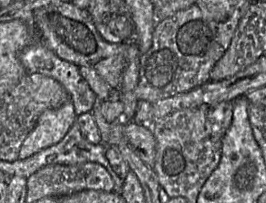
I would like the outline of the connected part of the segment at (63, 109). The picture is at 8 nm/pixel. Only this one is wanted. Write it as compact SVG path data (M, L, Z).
M69 99L56 109L43 112L34 129L24 140L19 159L26 159L37 152L59 143L76 122L74 105Z

